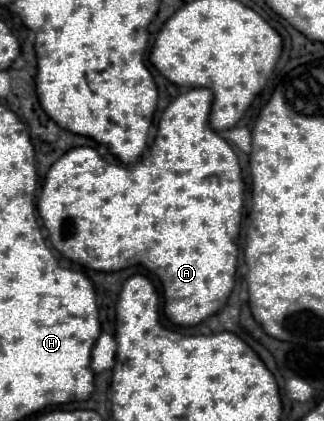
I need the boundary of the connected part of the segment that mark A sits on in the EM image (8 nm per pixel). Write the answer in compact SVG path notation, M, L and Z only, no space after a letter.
M191 88L189 92L177 96L167 110L161 114L159 120L159 130L157 130L157 138L149 150L149 156L145 156L143 160L139 160L137 164L115 164L115 162L107 162L105 158L99 156L99 152L95 148L89 146L79 146L79 148L71 148L67 154L63 154L47 172L41 196L37 200L37 208L39 208L39 216L43 218L45 228L49 230L49 240L51 244L69 260L79 262L87 268L93 270L103 270L103 272L115 272L115 270L123 270L135 264L145 266L151 274L155 274L161 284L163 284L163 292L165 292L165 314L173 324L179 326L195 326L199 322L203 322L205 318L213 316L219 310L219 304L223 306L233 290L235 284L235 272L237 272L237 236L239 236L239 226L241 226L241 210L243 210L243 176L241 176L241 166L237 160L237 154L233 152L233 148L209 126L209 110L211 110L211 102L213 102L213 94L207 88Z

